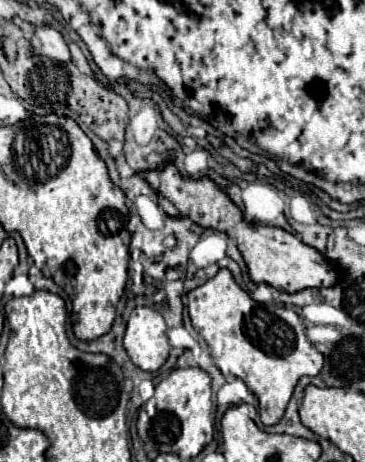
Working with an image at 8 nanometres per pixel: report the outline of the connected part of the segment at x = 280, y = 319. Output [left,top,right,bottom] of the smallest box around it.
[188,269,324,425]

